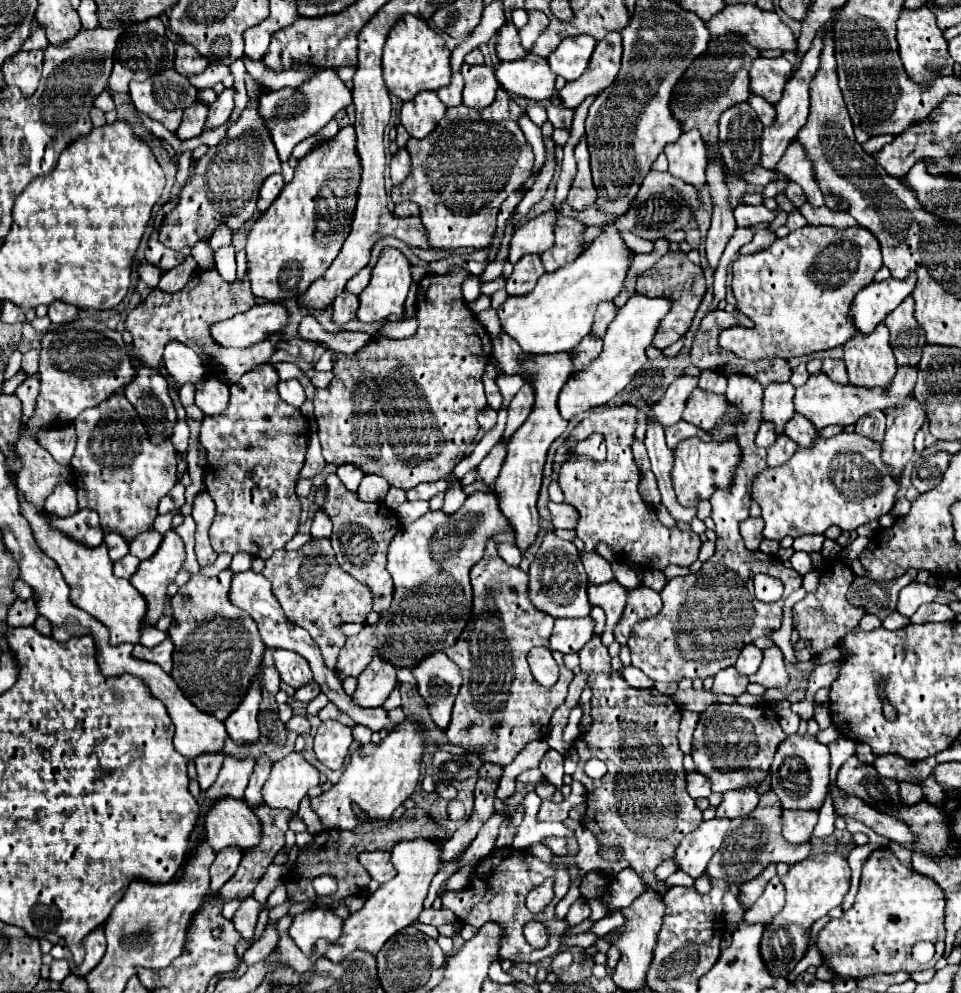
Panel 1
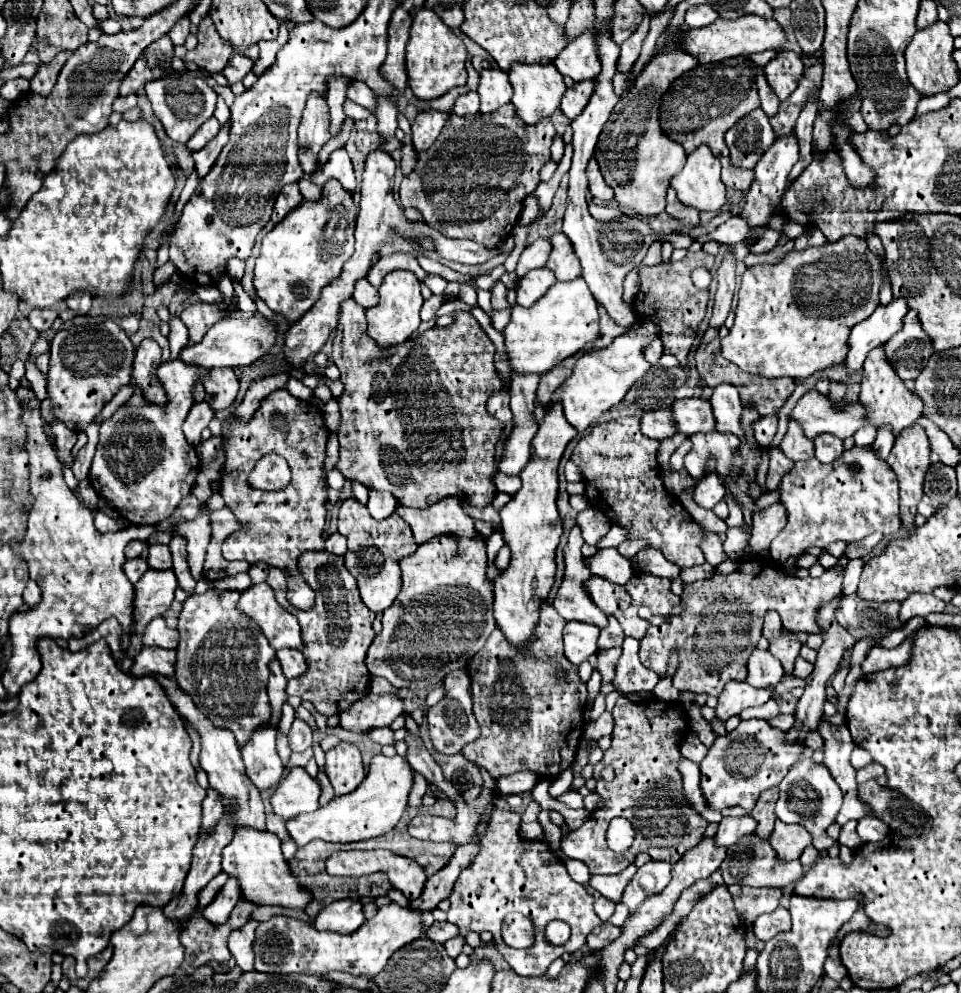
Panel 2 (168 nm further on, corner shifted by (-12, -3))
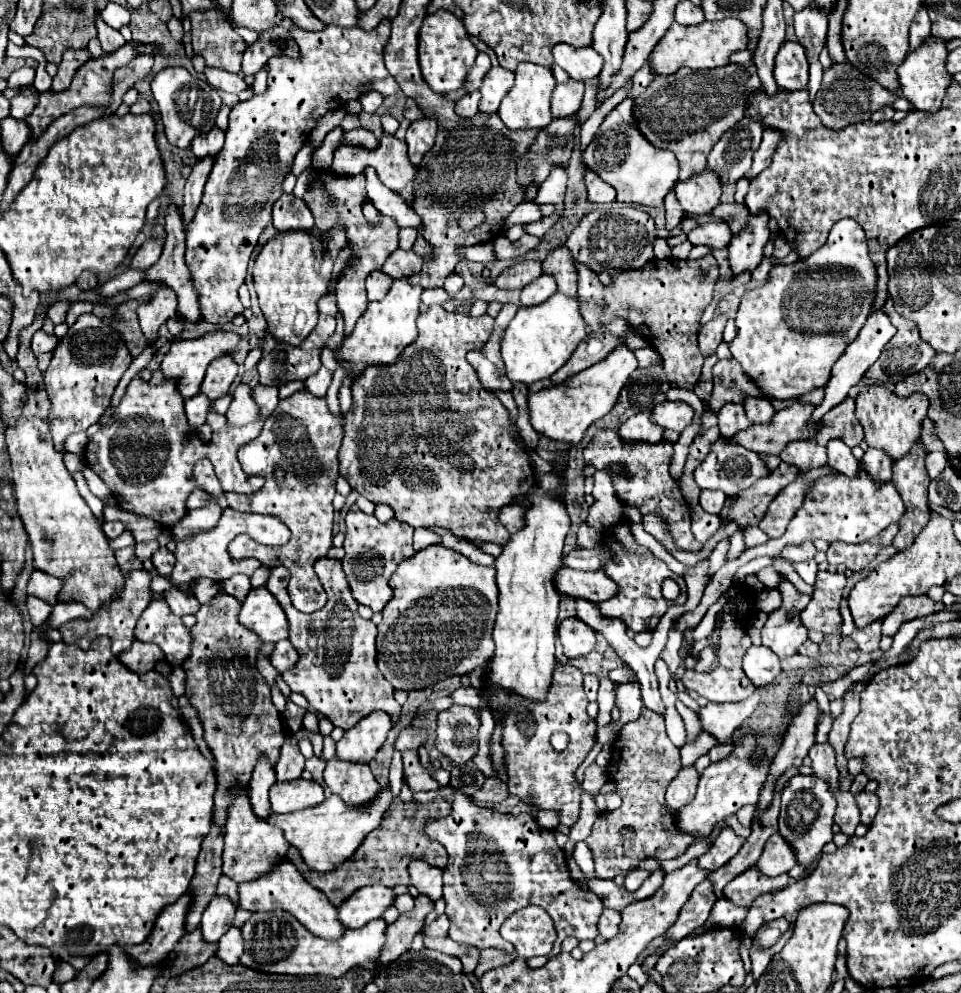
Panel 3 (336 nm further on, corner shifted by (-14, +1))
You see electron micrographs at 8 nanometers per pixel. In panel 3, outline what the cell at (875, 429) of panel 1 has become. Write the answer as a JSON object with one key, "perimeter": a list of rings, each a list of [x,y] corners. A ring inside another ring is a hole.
{"perimeter":[[[866,449],[860,465],[878,485],[888,483],[892,477],[892,461],[888,461],[888,455],[880,453],[880,449]]]}

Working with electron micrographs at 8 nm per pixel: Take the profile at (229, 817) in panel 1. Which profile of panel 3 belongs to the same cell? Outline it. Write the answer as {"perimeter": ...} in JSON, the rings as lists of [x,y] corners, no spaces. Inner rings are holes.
{"perimeter":[[[284,859],[284,863],[276,865],[276,869],[278,871],[272,873],[272,877],[260,877],[260,881],[238,885],[240,907],[246,911],[274,911],[274,909],[288,911],[298,921],[302,921],[302,925],[308,931],[316,933],[318,937],[338,941],[344,935],[346,927],[340,923],[338,911],[328,901],[328,897],[324,893],[320,893],[318,889],[314,889],[312,885],[308,885],[308,881],[304,881],[304,877],[300,877],[300,871],[294,869],[294,865],[290,861]]]}

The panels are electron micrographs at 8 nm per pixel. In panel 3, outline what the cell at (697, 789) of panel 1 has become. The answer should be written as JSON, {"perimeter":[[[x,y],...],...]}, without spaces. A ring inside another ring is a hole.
{"perimeter":[[[686,767],[678,773],[678,777],[670,783],[668,793],[666,793],[666,807],[670,811],[676,811],[680,807],[684,807],[688,801],[692,801],[692,797],[696,795],[696,781],[698,781],[698,773],[694,767]]]}

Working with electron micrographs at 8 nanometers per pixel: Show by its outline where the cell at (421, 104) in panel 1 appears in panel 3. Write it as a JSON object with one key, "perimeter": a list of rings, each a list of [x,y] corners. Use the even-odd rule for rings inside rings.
{"perimeter":[[[424,117],[420,121],[410,123],[410,127],[406,131],[406,143],[408,143],[408,157],[414,167],[418,167],[422,157],[432,149],[436,131],[438,131],[436,119]]]}

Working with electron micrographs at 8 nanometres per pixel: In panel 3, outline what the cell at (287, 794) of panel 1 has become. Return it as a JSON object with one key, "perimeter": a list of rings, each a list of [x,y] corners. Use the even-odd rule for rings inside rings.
{"perimeter":[[[294,779],[274,783],[270,787],[270,803],[274,813],[292,813],[306,807],[314,807],[324,801],[324,789],[316,781]]]}

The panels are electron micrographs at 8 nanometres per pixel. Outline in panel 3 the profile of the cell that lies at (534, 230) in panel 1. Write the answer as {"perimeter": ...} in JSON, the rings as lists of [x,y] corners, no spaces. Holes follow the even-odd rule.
{"perimeter":[[[518,261],[500,273],[500,277],[496,279],[496,285],[500,289],[524,289],[540,275],[542,275],[540,261]]]}

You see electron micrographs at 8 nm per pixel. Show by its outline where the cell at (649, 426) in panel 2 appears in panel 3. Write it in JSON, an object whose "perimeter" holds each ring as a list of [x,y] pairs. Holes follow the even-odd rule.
{"perimeter":[[[648,411],[632,415],[618,429],[618,435],[624,443],[658,443],[662,433],[664,431],[658,425],[648,421]]]}

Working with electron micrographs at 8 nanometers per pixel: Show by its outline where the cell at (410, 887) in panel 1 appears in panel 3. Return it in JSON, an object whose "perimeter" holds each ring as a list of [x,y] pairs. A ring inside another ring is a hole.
{"perimeter":[[[270,911],[270,913],[254,913],[242,925],[244,937],[244,953],[240,955],[240,965],[250,967],[262,973],[276,975],[326,975],[326,977],[342,977],[354,965],[362,965],[372,969],[374,959],[380,953],[380,945],[384,943],[386,921],[370,921],[366,927],[348,929],[340,941],[328,941],[312,935],[294,915],[286,911]]]}

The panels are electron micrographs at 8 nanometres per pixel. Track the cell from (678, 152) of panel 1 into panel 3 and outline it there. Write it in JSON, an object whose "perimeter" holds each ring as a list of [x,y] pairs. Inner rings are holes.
{"perimeter":[[[706,169],[692,181],[678,181],[674,191],[688,215],[710,215],[712,209],[720,203],[722,185],[716,173]]]}

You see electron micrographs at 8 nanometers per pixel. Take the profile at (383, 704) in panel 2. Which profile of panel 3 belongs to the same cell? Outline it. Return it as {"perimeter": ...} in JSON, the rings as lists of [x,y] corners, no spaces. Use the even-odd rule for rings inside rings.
{"perimeter":[[[384,711],[370,713],[370,717],[360,721],[356,729],[344,733],[344,737],[336,743],[336,757],[340,761],[370,763],[378,749],[384,745],[390,729],[390,717]]]}

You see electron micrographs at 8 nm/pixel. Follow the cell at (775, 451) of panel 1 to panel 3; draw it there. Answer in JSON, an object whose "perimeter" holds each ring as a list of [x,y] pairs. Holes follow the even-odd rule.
{"perimeter":[[[780,463],[778,469],[774,469],[768,477],[762,477],[756,481],[750,489],[738,493],[734,497],[732,507],[728,509],[726,521],[734,521],[740,527],[750,527],[758,525],[758,521],[764,517],[768,511],[770,501],[788,485],[796,479],[796,467],[788,463]]]}

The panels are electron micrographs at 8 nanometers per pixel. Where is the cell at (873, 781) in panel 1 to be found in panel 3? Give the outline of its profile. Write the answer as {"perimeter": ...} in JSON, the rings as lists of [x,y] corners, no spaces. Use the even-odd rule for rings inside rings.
{"perimeter":[[[862,791],[860,795],[856,795],[856,803],[858,803],[858,809],[862,813],[862,823],[866,827],[870,827],[876,811],[878,811],[878,797],[874,793],[868,793],[868,791]]]}

